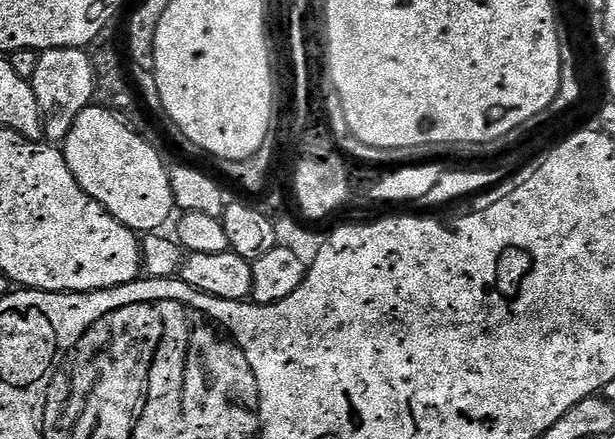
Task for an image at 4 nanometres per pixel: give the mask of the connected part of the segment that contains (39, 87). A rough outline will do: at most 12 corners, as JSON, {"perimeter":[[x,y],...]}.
{"perimeter":[[87,50],[41,51],[44,139],[63,144],[96,94]]}

